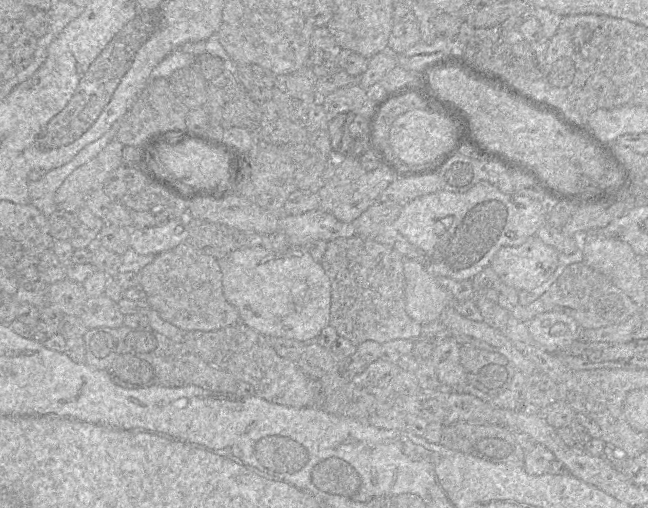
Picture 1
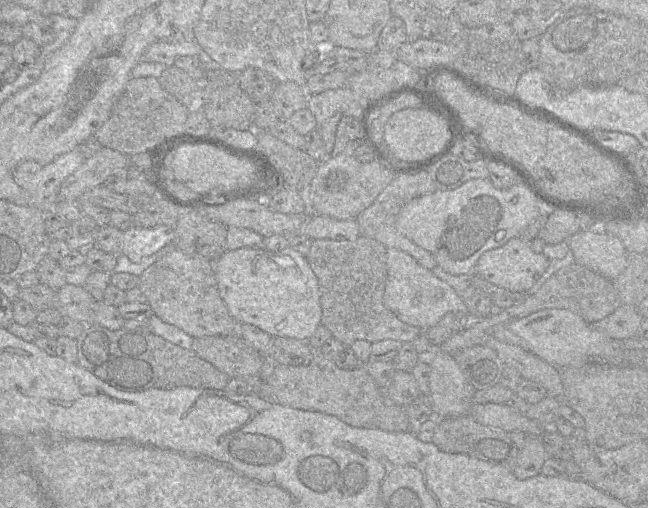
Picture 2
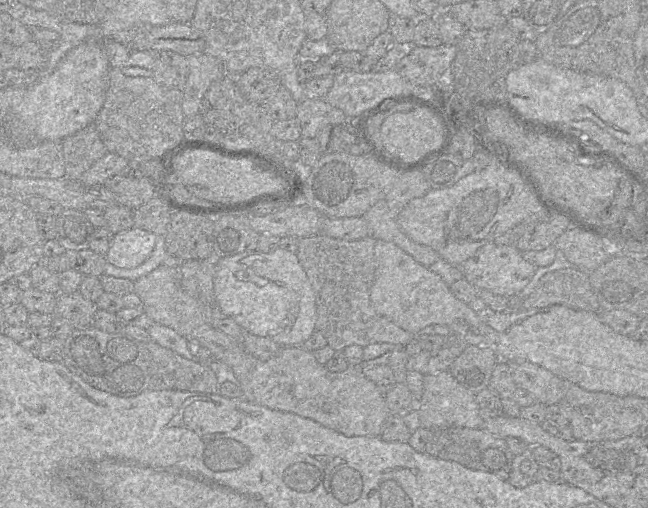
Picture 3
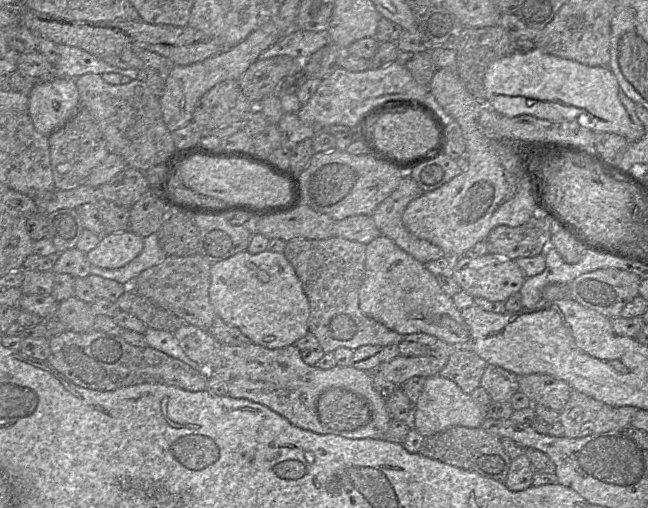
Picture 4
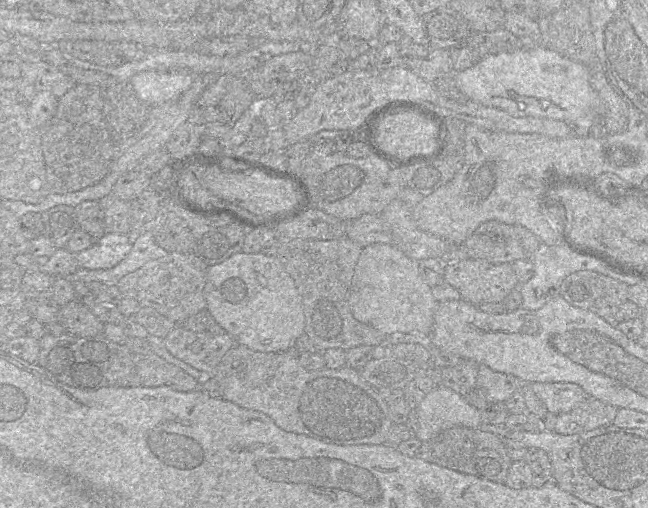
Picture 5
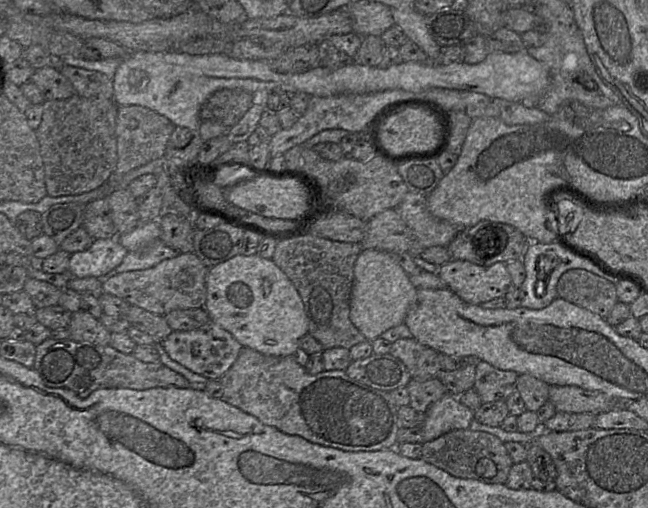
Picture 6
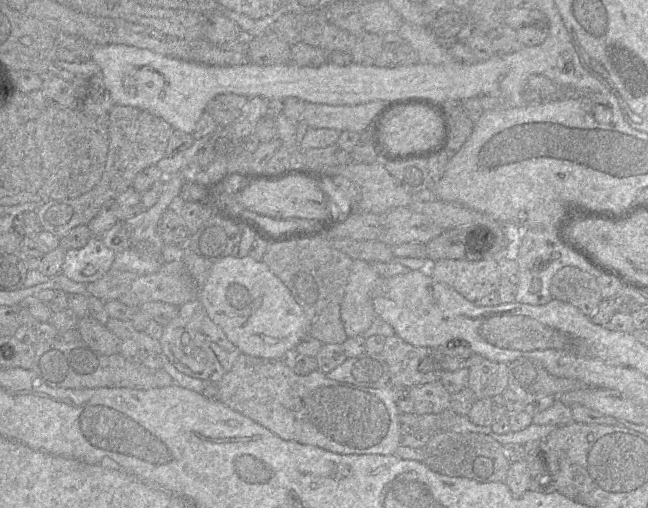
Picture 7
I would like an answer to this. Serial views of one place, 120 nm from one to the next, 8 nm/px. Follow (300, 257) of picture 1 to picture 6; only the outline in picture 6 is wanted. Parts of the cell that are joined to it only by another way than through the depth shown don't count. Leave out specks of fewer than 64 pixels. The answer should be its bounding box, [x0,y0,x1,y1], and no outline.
[204,254,308,356]

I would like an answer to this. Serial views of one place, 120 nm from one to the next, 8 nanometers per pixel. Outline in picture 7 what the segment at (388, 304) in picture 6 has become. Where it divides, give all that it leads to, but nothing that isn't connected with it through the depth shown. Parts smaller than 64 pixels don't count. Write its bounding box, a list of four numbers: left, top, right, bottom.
[341,260,379,337]

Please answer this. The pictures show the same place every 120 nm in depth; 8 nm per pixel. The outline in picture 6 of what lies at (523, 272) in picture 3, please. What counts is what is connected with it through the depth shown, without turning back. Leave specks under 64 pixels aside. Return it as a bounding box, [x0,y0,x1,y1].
[437,260,512,305]

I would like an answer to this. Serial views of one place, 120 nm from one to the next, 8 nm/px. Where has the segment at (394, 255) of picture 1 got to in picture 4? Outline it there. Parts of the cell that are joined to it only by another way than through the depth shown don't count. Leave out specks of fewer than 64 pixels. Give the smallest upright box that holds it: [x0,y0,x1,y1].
[283,236,403,353]

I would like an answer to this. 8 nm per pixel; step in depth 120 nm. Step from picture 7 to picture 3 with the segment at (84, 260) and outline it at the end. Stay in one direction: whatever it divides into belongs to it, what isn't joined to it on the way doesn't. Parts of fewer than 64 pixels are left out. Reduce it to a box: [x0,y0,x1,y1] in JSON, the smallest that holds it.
[105,227,156,268]

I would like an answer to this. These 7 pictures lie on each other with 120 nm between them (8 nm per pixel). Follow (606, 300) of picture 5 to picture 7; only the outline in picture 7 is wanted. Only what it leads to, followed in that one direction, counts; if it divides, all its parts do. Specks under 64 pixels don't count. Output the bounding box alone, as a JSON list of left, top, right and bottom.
[551,267,603,318]

